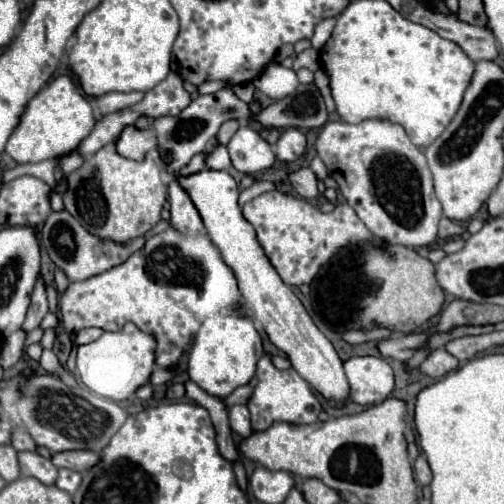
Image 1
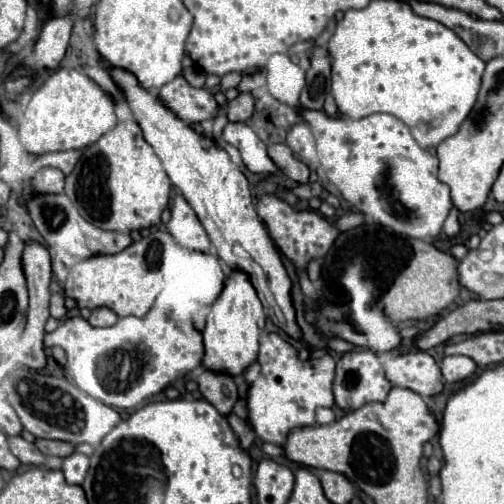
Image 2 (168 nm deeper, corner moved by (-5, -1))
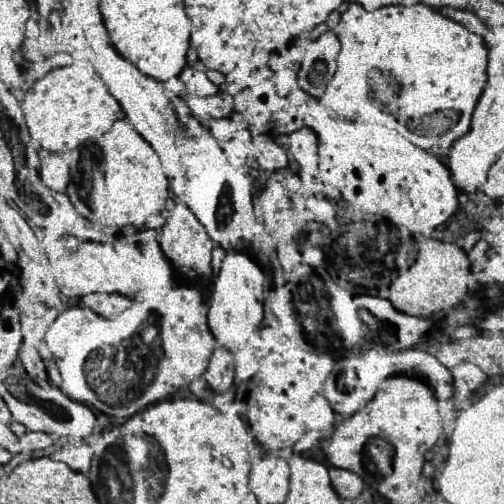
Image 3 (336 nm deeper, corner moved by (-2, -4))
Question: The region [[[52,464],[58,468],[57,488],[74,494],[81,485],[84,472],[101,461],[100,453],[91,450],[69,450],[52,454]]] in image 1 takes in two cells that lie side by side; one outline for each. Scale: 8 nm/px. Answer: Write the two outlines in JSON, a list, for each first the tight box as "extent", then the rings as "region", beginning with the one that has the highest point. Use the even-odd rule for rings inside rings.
[{"extent":[52,450,101,474],"region":[[[69,450],[52,454],[52,464],[82,474],[91,470],[101,461],[100,453],[91,450]]]},{"extent":[55,468,82,495],"region":[[[61,468],[58,469],[58,477],[55,483],[57,488],[67,492],[68,495],[74,494],[81,485],[82,474],[72,472],[71,470]]]}]

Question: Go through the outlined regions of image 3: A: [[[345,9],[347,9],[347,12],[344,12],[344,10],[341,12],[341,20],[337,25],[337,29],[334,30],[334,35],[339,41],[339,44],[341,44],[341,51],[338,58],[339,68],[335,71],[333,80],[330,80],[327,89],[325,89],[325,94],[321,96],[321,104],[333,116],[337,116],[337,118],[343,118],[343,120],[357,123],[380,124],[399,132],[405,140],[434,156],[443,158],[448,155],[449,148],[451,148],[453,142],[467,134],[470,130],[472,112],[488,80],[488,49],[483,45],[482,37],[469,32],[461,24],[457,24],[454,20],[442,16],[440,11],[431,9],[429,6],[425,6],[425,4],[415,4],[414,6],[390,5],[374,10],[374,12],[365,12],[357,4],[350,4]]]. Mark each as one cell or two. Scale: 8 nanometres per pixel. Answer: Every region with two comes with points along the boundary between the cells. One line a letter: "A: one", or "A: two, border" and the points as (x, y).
A: one

